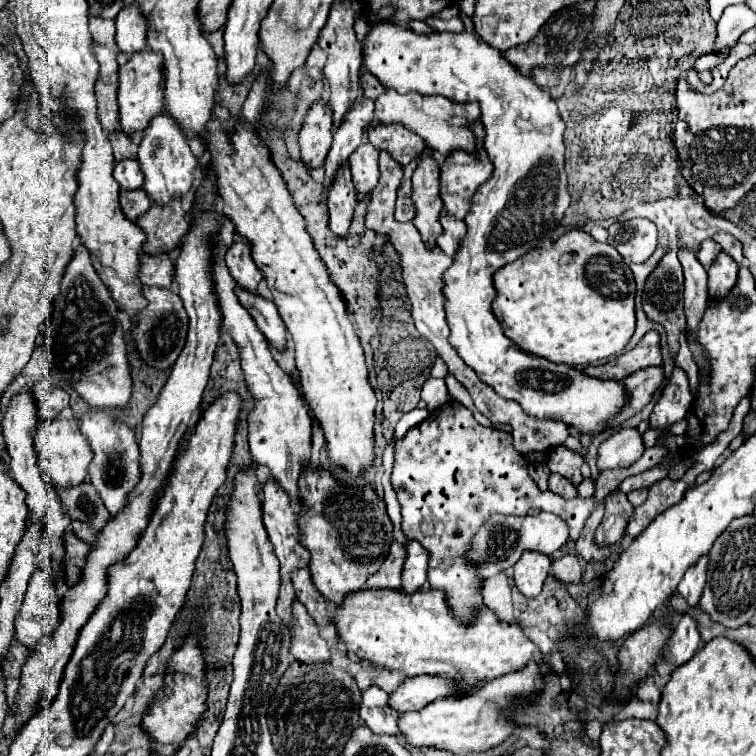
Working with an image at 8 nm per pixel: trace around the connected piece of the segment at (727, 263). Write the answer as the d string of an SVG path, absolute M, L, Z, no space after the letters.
M724 253L718 255L716 263L708 269L708 297L724 299L728 291L734 287L738 277L738 265Z

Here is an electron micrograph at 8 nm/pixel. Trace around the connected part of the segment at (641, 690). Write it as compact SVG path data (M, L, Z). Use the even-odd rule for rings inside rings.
M646 679L644 683L640 683L638 689L636 689L636 697L642 701L658 705L660 701L660 691L654 687L654 679Z

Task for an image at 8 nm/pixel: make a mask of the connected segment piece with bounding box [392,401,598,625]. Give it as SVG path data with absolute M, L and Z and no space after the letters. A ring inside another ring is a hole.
M458 401L432 411L428 419L412 427L396 445L392 487L402 505L404 535L420 541L430 553L430 589L446 593L446 603L462 625L472 623L484 605L482 577L476 563L464 553L472 547L472 537L488 521L492 511L520 517L532 507L550 511L568 523L570 539L578 539L584 521L598 503L596 497L564 499L552 491L540 491L528 475L526 459L512 447L512 435L480 425L472 411Z

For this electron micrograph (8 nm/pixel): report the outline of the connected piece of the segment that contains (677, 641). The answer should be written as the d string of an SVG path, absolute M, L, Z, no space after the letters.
M684 613L680 623L676 625L672 641L668 643L668 653L672 653L676 657L678 665L682 665L696 653L696 649L700 645L702 645L702 639L698 633L698 623L694 617Z

